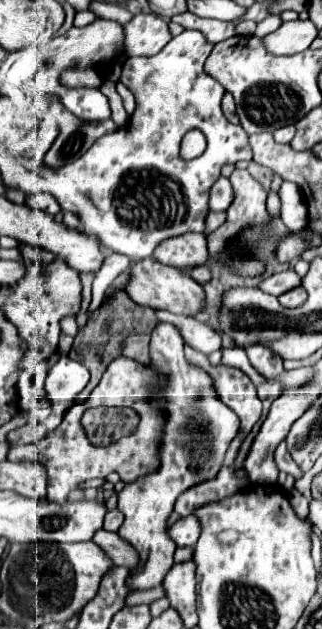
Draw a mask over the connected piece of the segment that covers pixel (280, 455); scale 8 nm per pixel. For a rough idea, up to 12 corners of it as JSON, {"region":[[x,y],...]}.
{"region":[[286,443],[276,449],[274,459],[278,469],[294,479],[304,475],[292,461]]}

